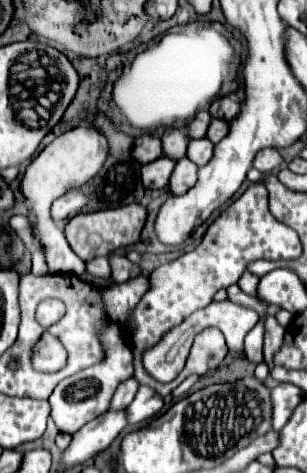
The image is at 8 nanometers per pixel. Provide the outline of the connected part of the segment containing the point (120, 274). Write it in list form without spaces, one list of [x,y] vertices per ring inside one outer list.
[[[111,255],[109,261],[111,261],[111,273],[115,275],[115,281],[119,281],[119,283],[125,283],[127,279],[139,275],[139,267],[135,263],[127,261],[125,257]]]

